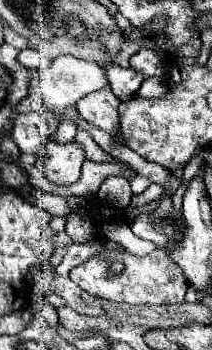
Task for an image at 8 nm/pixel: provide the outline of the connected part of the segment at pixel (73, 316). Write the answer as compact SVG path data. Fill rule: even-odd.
M66 300L65 306L58 309L57 313L59 321L61 321L61 324L67 329L82 331L82 326L84 326L84 322L86 322L86 314L78 314L74 308L66 306Z

